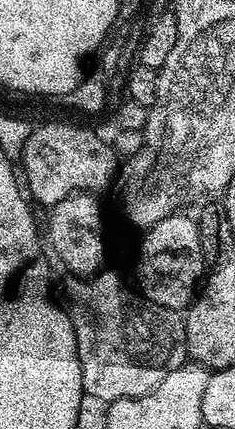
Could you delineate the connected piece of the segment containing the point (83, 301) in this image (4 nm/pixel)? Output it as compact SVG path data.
M108 272L77 280L72 302L66 305L82 363L85 394L103 403L146 395L189 360L184 317L175 309L155 305L133 286L132 290L124 285L118 274Z

